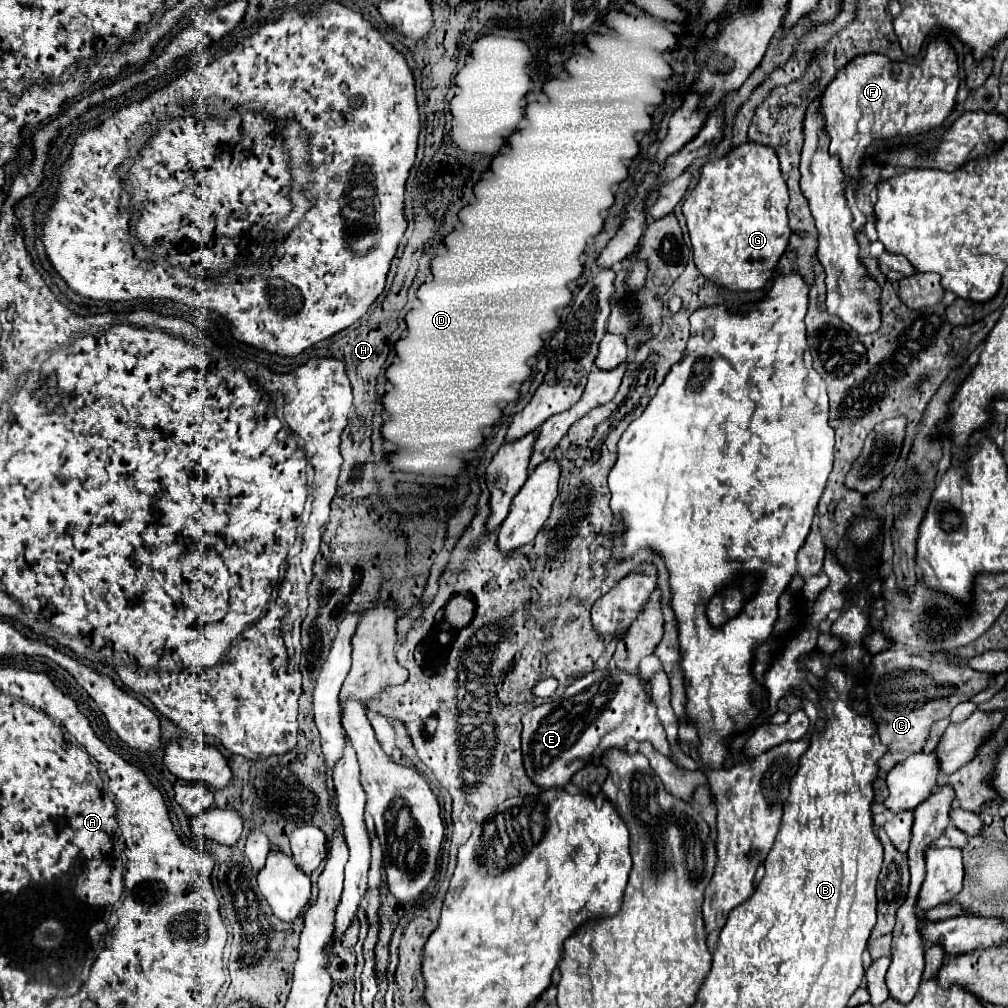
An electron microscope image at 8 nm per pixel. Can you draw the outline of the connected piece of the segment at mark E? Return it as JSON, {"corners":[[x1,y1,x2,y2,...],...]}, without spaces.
{"corners":[[623,669,591,671,569,685,559,699,537,705,523,715,523,765,537,787,563,789,573,773,599,759,605,749,623,747,629,739,647,739,659,753,671,757,671,745,641,673,625,673]]}

